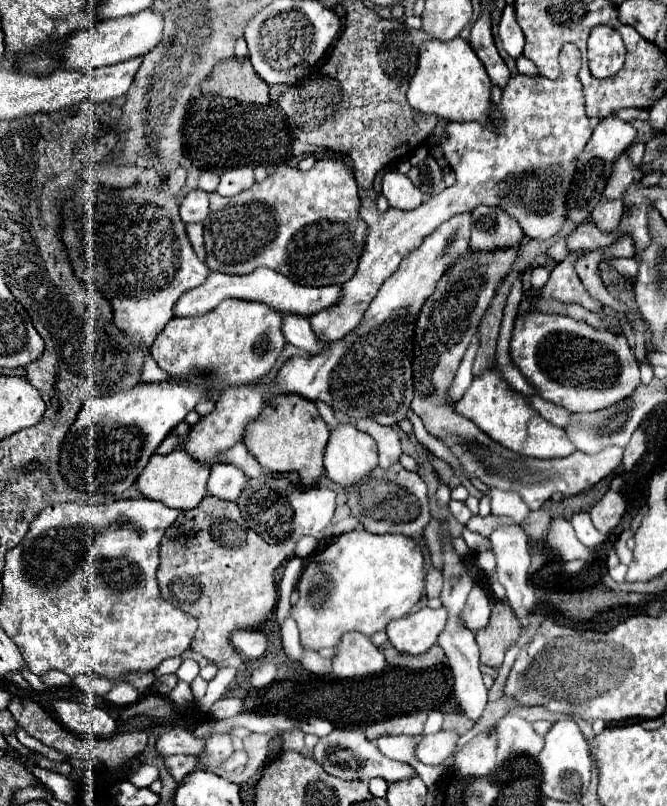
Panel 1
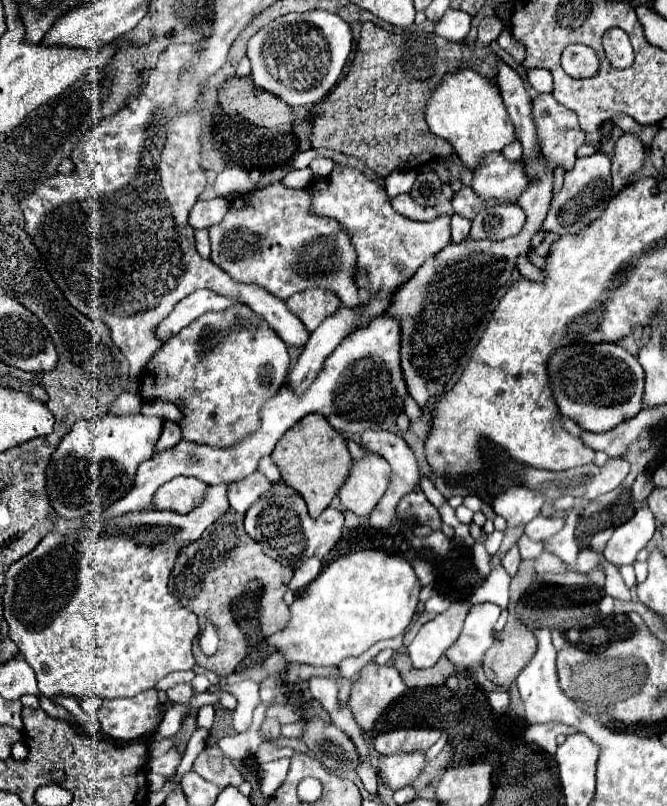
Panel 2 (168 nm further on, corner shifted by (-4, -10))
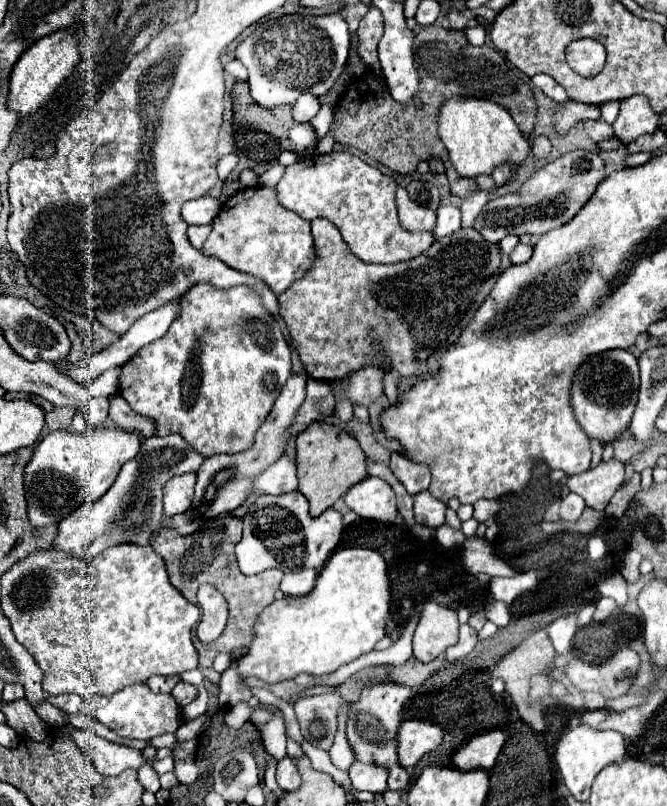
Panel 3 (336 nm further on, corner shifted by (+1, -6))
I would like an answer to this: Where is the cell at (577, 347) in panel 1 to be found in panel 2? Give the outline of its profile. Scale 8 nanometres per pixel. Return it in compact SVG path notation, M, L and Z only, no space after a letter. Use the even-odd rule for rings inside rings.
M572 344L560 348L550 360L550 382L560 414L574 420L586 432L608 432L618 424L634 418L642 410L644 370L640 362L618 344Z

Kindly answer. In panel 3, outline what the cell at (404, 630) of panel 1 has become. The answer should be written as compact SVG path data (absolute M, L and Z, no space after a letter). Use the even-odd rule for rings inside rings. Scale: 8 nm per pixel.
M427 602L413 634L413 656L421 662L435 660L457 642L457 612L435 602Z

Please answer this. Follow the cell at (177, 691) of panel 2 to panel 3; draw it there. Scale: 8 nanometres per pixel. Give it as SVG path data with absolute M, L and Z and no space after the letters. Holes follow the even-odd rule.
M179 682L173 690L171 690L171 696L177 700L177 704L181 706L187 706L195 696L197 696L197 688L187 684L187 682Z

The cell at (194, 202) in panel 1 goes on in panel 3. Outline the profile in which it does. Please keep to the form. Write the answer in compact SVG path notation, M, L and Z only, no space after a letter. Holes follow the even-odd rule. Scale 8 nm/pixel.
M201 196L197 200L183 204L183 220L187 224L211 224L217 212L221 210L221 202L213 196Z

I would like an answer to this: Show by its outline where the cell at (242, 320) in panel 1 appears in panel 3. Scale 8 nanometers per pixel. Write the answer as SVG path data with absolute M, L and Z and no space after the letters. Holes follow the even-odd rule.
M195 284L183 296L181 314L167 334L141 348L121 372L119 392L129 406L157 422L157 436L181 434L189 446L205 458L215 454L243 452L253 444L253 436L269 416L275 398L291 376L291 350L275 318L261 306L257 294L247 286L217 290L209 284Z

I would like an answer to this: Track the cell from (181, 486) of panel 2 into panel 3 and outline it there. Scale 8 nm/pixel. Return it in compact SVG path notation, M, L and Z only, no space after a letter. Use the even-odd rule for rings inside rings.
M181 474L171 478L171 492L163 494L163 506L165 516L187 512L193 500L193 488L195 488L195 474Z

